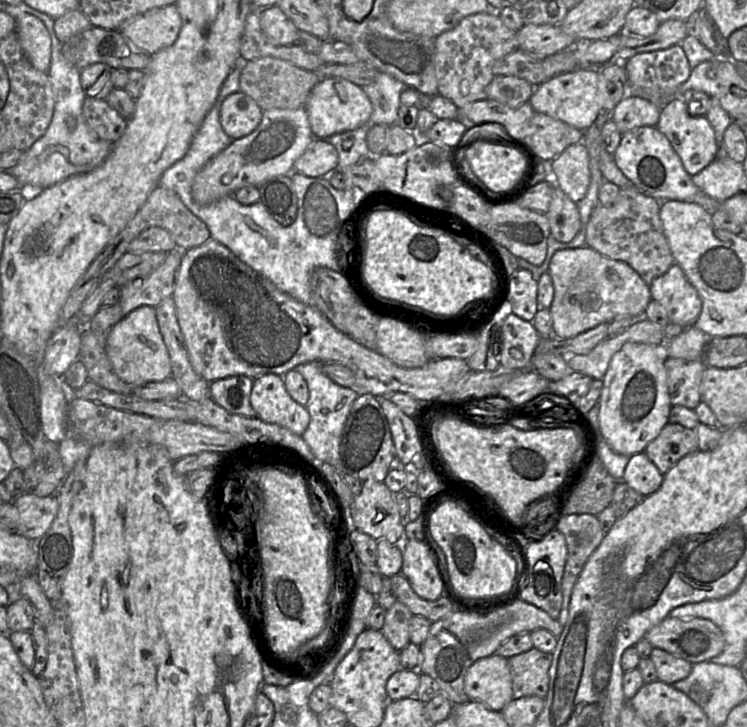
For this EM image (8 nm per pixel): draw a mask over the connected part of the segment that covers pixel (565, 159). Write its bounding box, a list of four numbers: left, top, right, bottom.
[547,142,590,202]

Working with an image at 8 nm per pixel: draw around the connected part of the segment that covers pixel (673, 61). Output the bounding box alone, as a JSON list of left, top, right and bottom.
[623,44,692,103]

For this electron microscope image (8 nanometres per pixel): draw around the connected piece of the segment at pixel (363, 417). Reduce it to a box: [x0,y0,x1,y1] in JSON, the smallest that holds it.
[340,393,395,482]

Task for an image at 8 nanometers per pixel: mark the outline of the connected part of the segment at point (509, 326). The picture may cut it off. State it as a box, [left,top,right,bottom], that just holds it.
[500,314,540,370]

